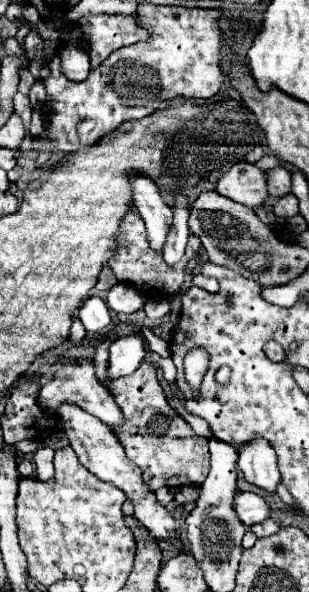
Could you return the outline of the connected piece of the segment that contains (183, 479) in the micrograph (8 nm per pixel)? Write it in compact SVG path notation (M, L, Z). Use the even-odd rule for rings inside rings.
M141 363L133 375L113 379L107 387L125 415L125 423L117 431L117 437L127 457L143 471L145 483L151 485L153 491L161 487L177 489L201 485L209 473L209 441L199 437L191 425L173 411L163 387L157 381L155 367L151 363Z

